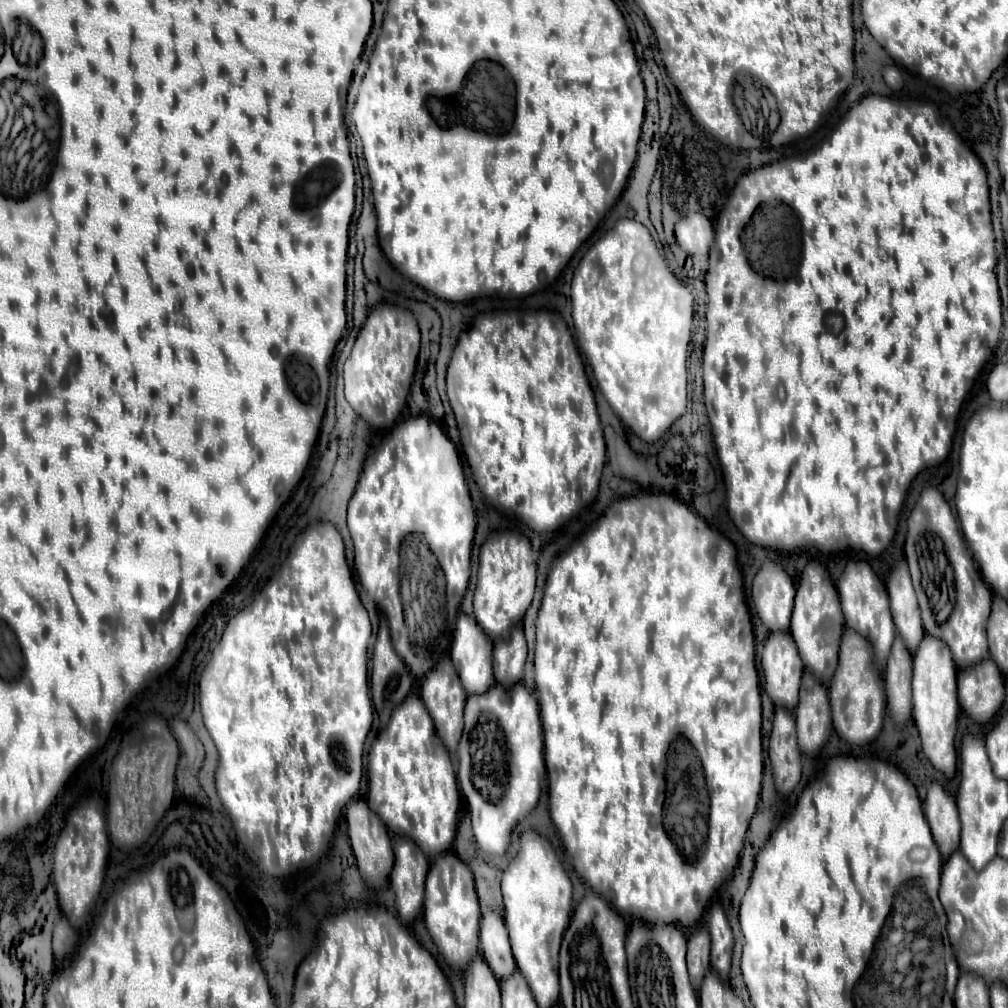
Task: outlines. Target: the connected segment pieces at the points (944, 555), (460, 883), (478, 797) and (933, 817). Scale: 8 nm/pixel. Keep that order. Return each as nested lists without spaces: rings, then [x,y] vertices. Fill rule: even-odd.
[[[934,484],[922,488],[922,492],[920,492],[914,514],[910,516],[910,528],[906,534],[904,554],[910,564],[912,582],[914,582],[916,594],[918,594],[924,630],[932,632],[932,636],[940,636],[940,640],[944,640],[950,646],[958,668],[966,668],[968,664],[976,664],[982,658],[986,658],[988,656],[986,622],[988,622],[988,612],[990,612],[990,604],[992,604],[992,590],[982,580],[982,576],[974,564],[974,558],[966,546],[966,540],[960,534],[958,522],[950,510],[948,502],[944,500],[944,494]],[[938,580],[942,584],[948,584],[948,582],[952,584],[952,586],[944,586],[940,590],[952,590],[956,594],[954,610],[944,624],[936,622],[936,614],[930,608],[930,598],[924,588],[926,582],[934,584]]]
[[[454,852],[440,854],[430,866],[426,878],[426,900],[424,900],[424,920],[426,928],[436,942],[442,958],[452,966],[464,970],[466,964],[478,952],[478,922],[480,904],[474,888],[474,876],[466,862],[462,862]]]
[[[520,682],[514,684],[512,690],[492,686],[486,694],[468,696],[464,708],[464,732],[458,744],[458,782],[468,802],[474,836],[484,852],[500,856],[508,850],[512,828],[538,804],[544,774],[544,738],[538,700]]]
[[[932,780],[928,786],[928,794],[924,800],[924,814],[942,856],[948,858],[958,848],[960,822],[956,816],[954,798],[946,792],[946,788],[938,780]]]

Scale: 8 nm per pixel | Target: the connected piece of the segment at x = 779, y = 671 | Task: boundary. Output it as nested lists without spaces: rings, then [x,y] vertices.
[[[772,632],[762,652],[766,692],[774,704],[796,708],[804,664],[790,632]]]

